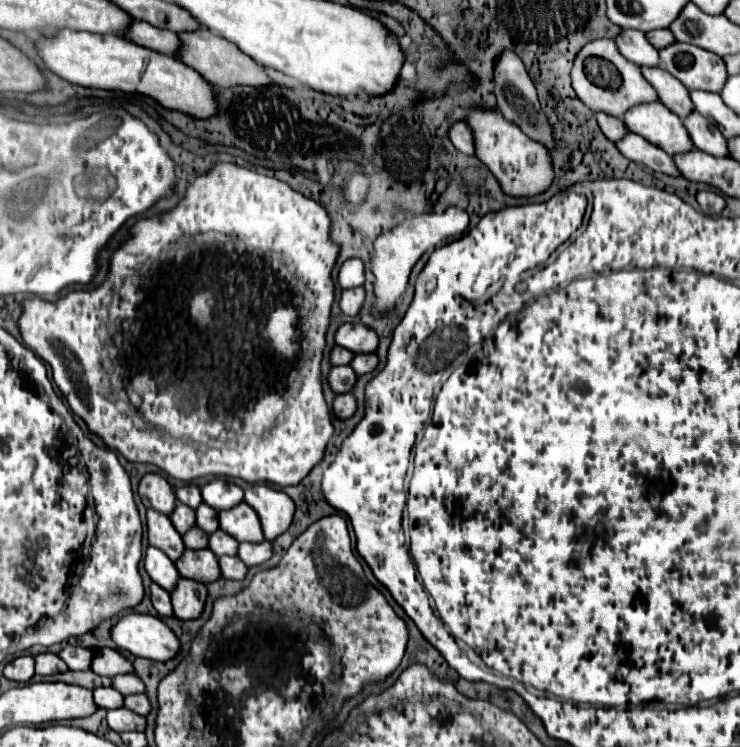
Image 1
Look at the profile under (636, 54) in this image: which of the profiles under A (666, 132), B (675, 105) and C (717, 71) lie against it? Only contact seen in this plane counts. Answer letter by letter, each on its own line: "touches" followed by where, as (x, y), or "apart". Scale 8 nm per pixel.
A: apart
B: touches (648, 66)
C: touches (658, 57)

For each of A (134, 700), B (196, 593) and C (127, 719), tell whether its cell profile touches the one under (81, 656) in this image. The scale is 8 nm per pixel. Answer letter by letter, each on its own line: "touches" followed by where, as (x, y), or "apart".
A: apart
B: apart
C: apart

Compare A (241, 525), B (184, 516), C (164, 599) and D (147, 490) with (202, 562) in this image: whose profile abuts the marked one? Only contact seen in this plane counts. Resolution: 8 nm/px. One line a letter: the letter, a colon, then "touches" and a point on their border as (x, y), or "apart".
A: apart
B: apart
C: apart
D: apart

